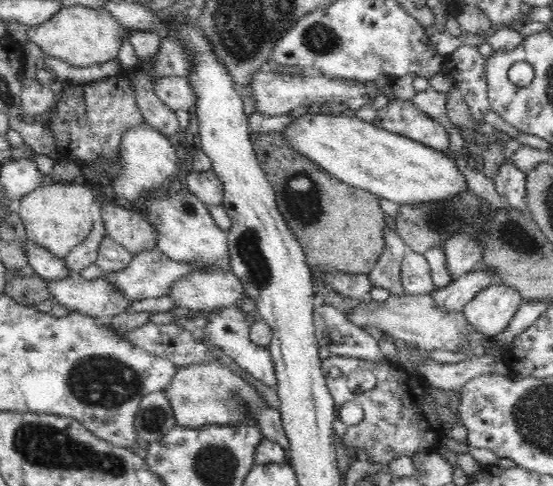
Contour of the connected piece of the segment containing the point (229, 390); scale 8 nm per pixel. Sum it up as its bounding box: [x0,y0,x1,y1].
[164,359,290,449]

